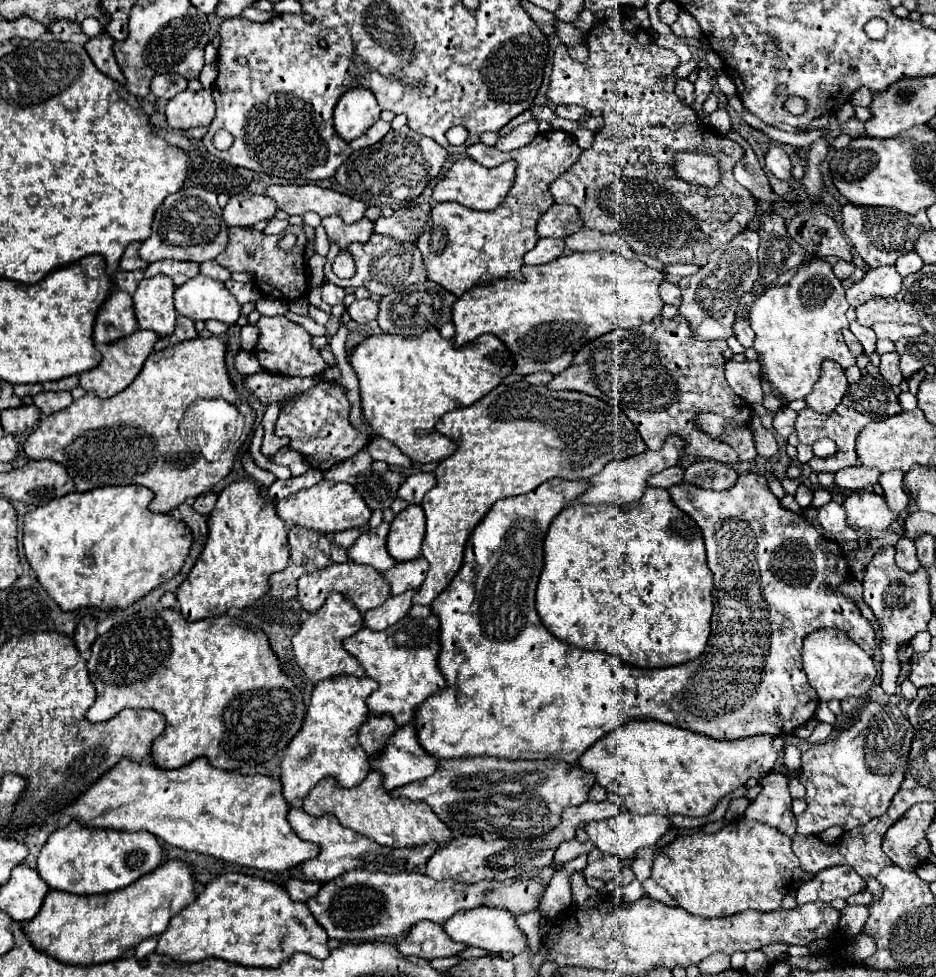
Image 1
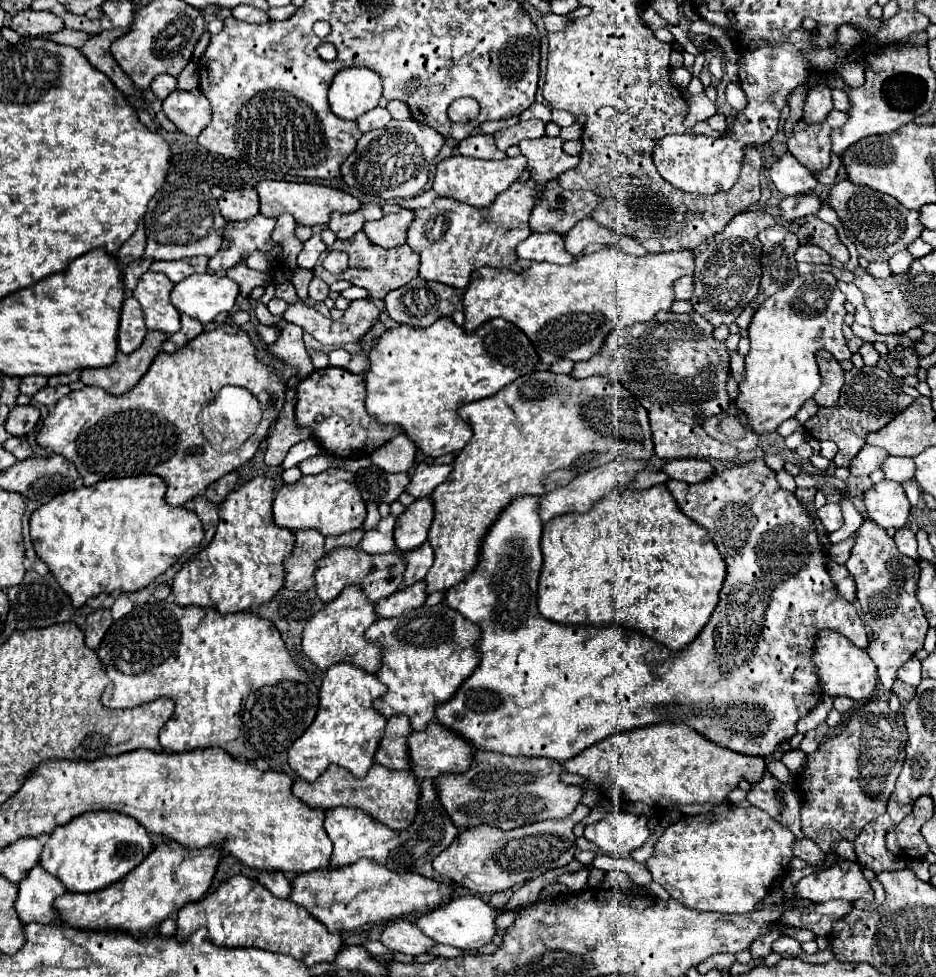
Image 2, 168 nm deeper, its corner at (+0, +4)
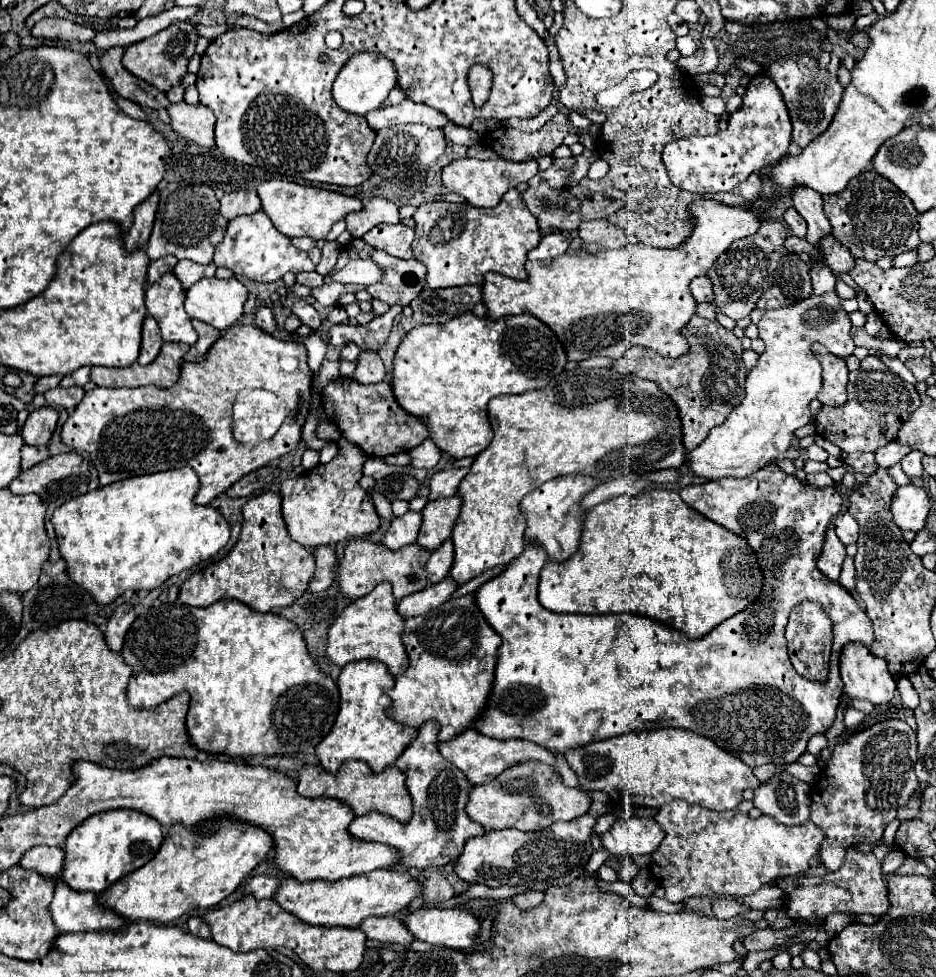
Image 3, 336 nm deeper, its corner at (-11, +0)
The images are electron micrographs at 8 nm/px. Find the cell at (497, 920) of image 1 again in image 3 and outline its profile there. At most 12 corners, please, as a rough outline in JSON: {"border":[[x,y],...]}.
{"border":[[405,908],[415,940],[467,950],[479,918],[465,908]]}

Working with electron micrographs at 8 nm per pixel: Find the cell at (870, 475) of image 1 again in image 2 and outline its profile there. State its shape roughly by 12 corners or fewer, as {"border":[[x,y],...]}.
{"border":[[864,446],[852,460],[850,476],[870,476],[888,454]]}

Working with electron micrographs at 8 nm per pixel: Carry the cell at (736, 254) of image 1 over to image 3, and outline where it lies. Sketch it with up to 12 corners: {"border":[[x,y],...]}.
{"border":[[763,220],[707,272],[717,312],[751,314],[787,254],[787,230]]}

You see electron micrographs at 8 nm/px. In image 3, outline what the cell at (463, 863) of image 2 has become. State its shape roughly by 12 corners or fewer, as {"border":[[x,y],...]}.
{"border":[[595,818],[491,830],[455,862],[465,882],[545,892],[579,878]]}

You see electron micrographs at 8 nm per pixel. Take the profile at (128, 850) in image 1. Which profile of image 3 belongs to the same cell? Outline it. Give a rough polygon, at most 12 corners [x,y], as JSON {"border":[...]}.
{"border":[[89,816],[65,842],[63,882],[103,892],[147,864],[161,824]]}

